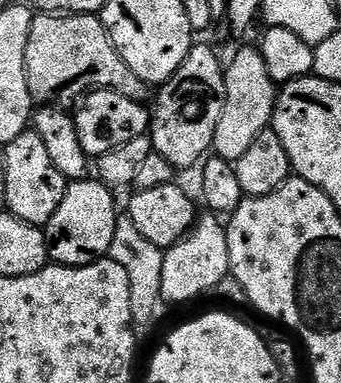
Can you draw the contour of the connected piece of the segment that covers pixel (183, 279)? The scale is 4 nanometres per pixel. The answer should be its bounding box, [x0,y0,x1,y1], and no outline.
[161,211,230,305]

